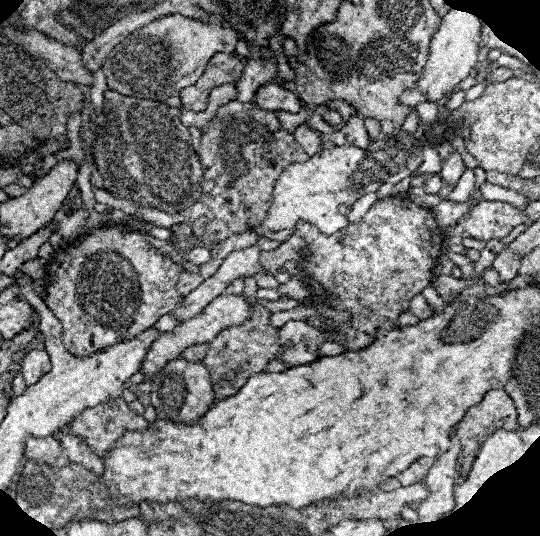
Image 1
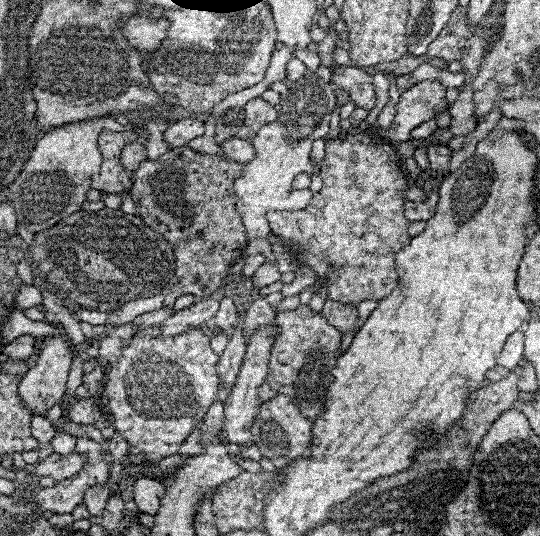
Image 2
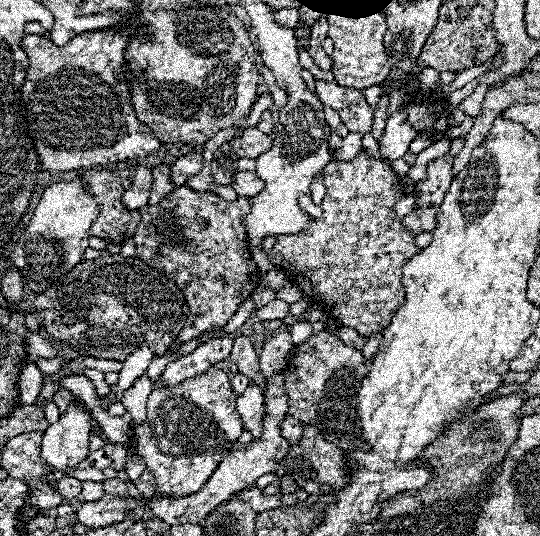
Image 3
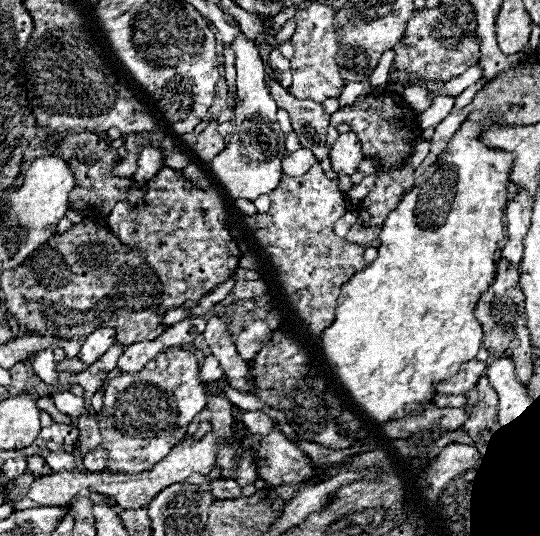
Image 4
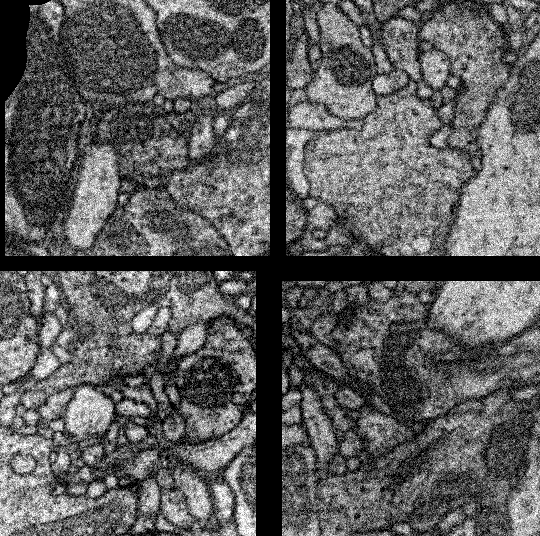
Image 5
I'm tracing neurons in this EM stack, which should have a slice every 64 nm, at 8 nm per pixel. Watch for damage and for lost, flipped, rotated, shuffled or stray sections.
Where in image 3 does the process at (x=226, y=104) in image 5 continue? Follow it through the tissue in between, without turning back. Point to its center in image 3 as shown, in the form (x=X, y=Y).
(x=191, y=165)

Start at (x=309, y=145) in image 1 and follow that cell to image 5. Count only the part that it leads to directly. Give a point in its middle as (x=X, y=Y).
(x=313, y=117)

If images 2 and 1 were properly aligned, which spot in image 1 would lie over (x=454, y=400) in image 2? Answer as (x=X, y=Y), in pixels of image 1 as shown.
(x=337, y=477)

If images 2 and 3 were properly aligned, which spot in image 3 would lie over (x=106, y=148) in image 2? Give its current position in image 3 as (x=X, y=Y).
(x=106, y=194)

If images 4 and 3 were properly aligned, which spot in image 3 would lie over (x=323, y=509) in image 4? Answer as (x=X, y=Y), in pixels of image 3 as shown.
(x=371, y=515)

